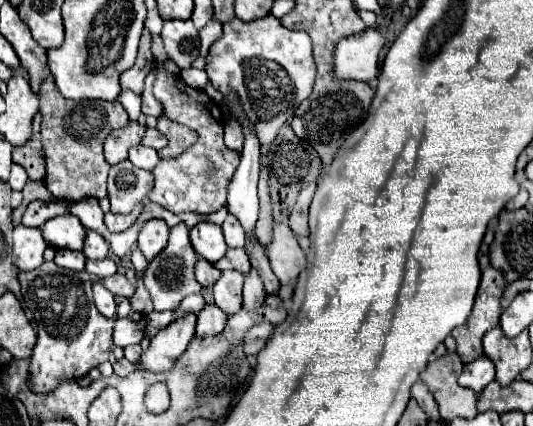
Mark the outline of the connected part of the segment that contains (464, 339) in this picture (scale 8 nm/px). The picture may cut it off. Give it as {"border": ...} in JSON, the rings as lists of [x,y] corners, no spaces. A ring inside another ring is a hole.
{"border":[[[485,255],[479,257],[479,265],[481,265],[481,283],[473,311],[465,325],[455,327],[451,331],[451,335],[457,341],[457,355],[461,357],[463,363],[471,363],[473,359],[483,355],[481,339],[489,329],[499,325],[499,317],[501,317],[499,299],[505,291],[505,279],[501,271],[491,267]]]}

